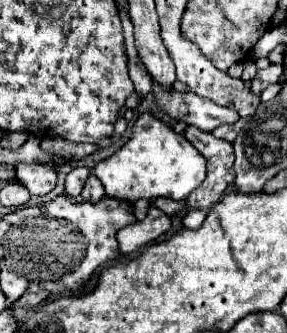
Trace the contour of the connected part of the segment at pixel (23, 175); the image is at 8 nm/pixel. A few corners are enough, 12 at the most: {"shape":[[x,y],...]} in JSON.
{"shape":[[16,165],[16,179],[32,193],[56,185],[50,165]]}

